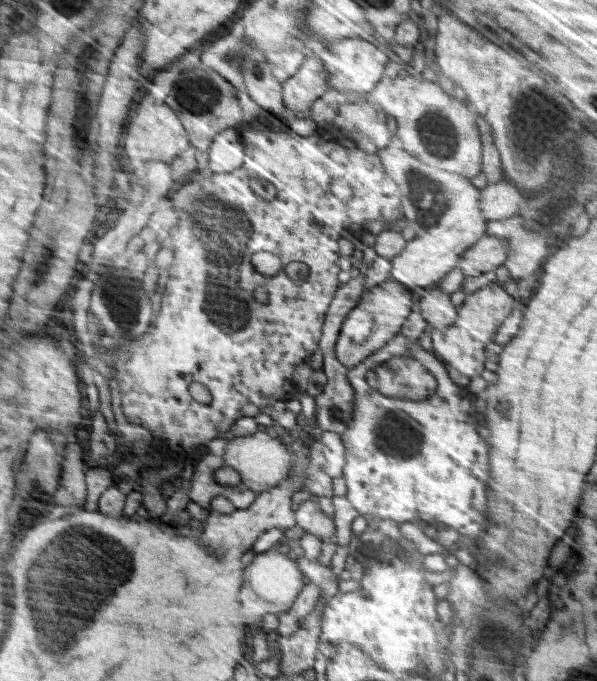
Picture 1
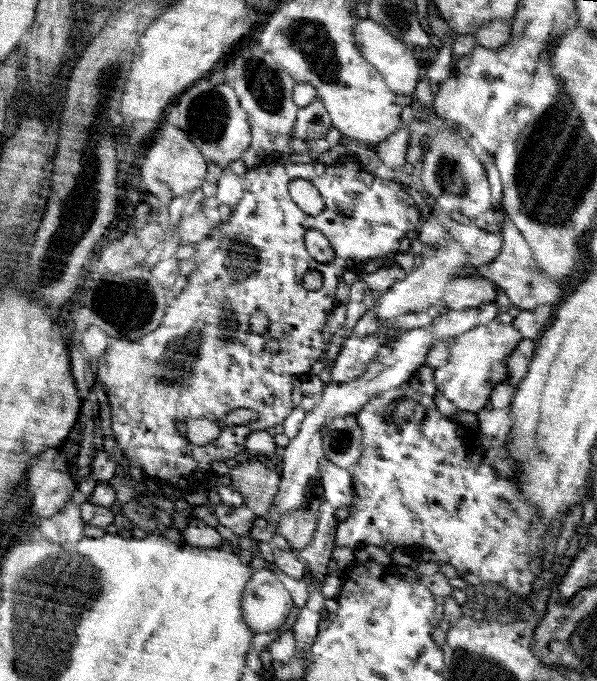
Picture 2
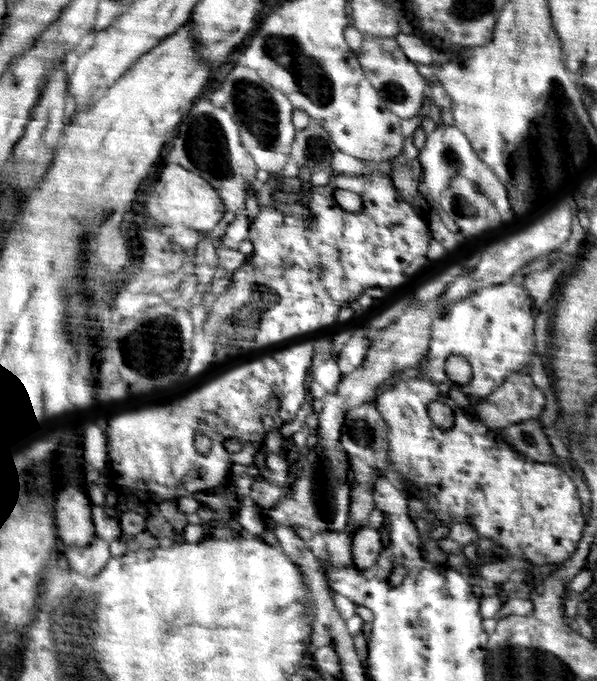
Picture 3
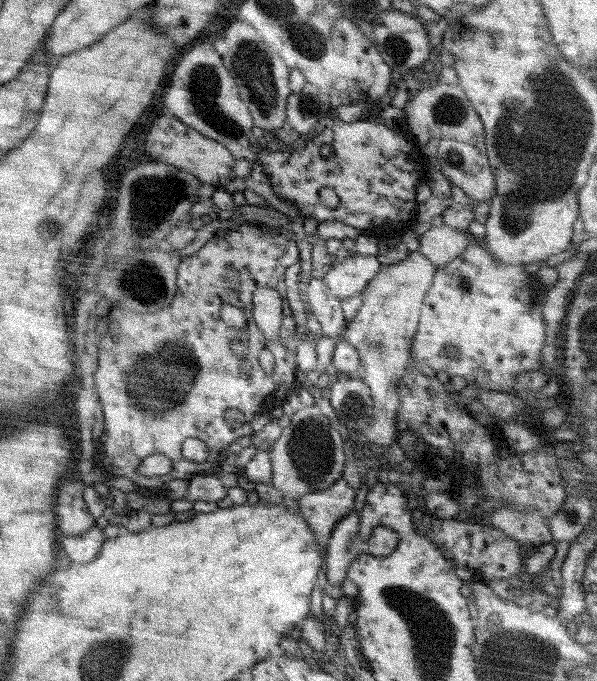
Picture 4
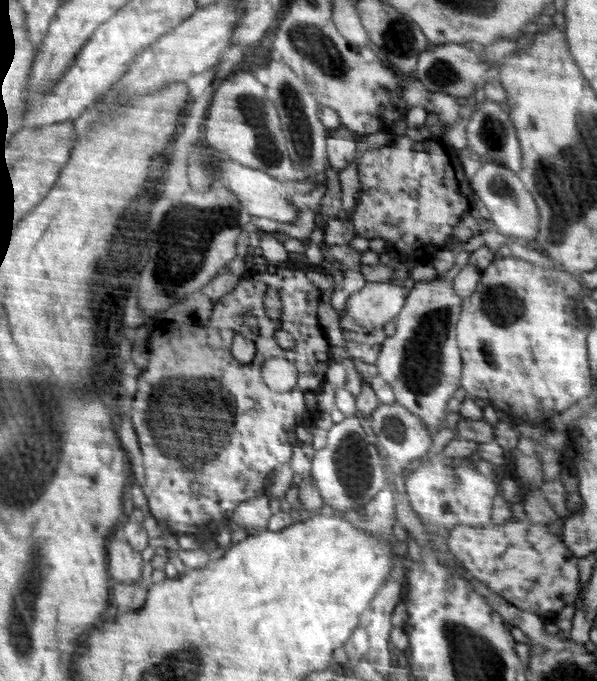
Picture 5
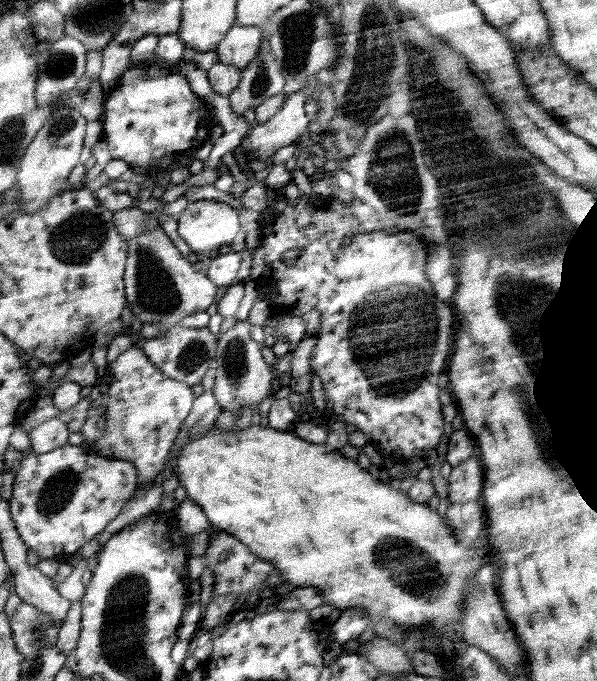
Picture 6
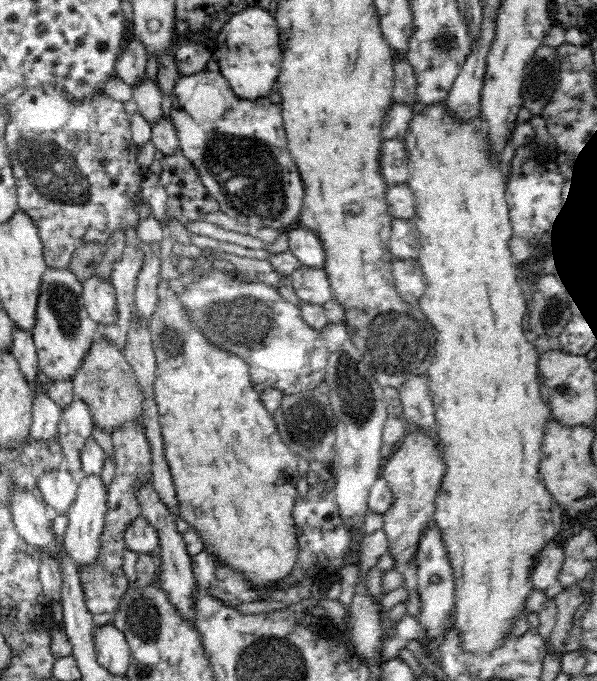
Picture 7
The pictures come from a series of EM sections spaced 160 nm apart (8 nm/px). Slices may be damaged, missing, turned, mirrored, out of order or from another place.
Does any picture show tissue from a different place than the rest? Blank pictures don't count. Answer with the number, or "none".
7

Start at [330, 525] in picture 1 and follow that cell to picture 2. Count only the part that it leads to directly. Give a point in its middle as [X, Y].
[299, 527]

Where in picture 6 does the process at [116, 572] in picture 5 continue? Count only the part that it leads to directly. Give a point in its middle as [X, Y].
[464, 481]

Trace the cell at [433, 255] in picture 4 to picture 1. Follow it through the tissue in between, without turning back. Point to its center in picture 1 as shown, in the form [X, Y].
[498, 202]

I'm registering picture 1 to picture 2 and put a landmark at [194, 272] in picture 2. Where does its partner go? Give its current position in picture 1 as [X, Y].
[189, 251]

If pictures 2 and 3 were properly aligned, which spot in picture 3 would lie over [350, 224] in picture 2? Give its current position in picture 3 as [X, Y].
[360, 249]

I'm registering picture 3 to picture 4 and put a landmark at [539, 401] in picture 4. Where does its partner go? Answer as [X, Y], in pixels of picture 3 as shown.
[550, 420]

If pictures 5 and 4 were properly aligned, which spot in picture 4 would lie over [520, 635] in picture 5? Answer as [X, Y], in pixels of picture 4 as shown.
[477, 612]

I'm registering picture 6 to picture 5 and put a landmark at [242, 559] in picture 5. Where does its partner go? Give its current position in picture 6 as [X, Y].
[354, 473]

